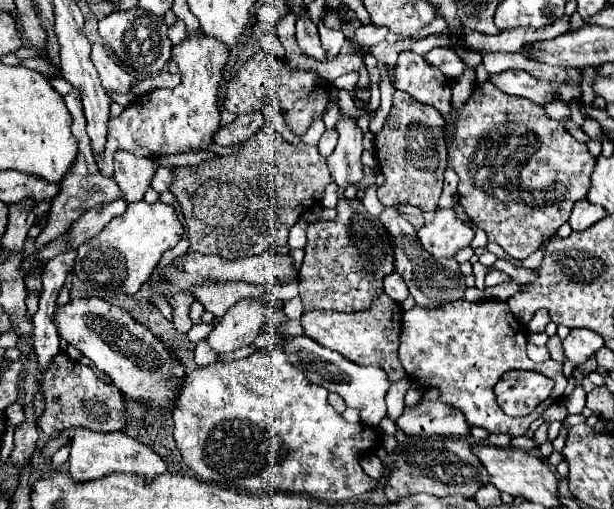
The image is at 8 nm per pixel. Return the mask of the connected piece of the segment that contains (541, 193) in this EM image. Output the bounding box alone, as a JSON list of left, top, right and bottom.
[447,82,595,258]

